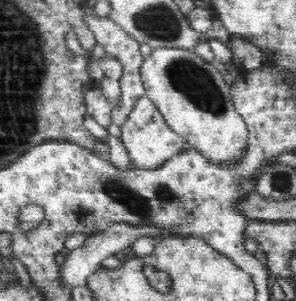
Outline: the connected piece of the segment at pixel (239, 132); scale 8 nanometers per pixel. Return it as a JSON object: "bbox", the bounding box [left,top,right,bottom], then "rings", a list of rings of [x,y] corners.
{"bbox":[141,48,249,165],"rings":[[[158,48],[141,66],[141,81],[166,124],[215,165],[240,165],[249,145],[249,129],[237,113],[222,75],[192,49]]]}

